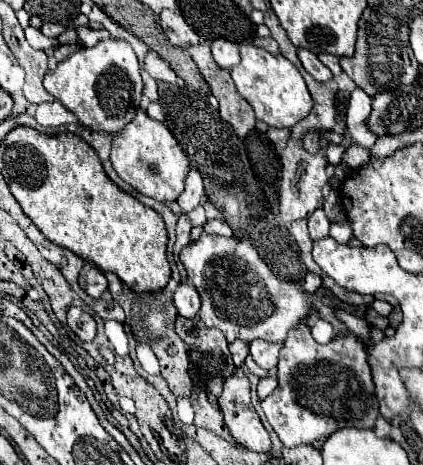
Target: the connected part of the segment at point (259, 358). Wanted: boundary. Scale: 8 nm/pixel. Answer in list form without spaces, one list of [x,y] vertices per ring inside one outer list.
[[[256,340],[250,344],[250,356],[254,358],[254,362],[264,368],[264,370],[272,370],[278,364],[278,354],[280,354],[282,344],[272,344],[272,342],[264,342],[264,340]]]

